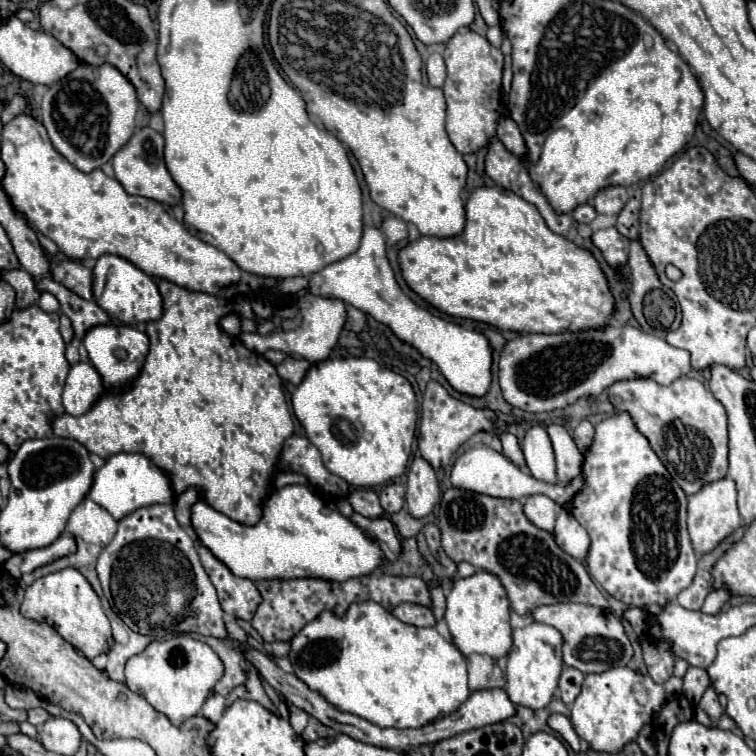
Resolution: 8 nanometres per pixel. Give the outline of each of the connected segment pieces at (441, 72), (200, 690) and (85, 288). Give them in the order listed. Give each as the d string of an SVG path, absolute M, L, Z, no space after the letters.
M432 54L426 62L426 74L428 74L428 80L432 86L440 88L446 80L446 66L444 66L444 60L440 54Z
M188 634L152 642L142 654L136 654L126 662L126 686L144 696L156 712L168 716L176 726L200 712L214 684L220 680L220 674L224 674L224 664L218 654L208 644L198 642Z
M64 260L52 270L52 278L78 294L84 300L92 300L92 270L74 262Z

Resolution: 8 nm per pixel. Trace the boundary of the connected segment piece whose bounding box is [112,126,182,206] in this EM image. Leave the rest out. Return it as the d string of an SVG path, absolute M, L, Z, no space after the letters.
M150 126L138 128L132 134L132 138L128 140L128 144L114 154L112 166L114 166L116 180L128 190L128 194L146 196L146 198L158 200L158 202L162 202L166 206L178 204L180 198L182 198L180 188L176 186L176 182L172 180L172 176L168 174L166 164L164 164L164 138L162 138L160 132L152 130Z

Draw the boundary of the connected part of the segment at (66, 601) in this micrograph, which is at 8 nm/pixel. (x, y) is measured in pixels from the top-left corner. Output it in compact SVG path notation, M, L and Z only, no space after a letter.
M64 568L60 572L52 572L48 576L34 580L34 584L26 588L20 612L34 622L50 624L66 642L70 642L76 650L80 650L88 660L110 650L112 644L110 620L102 610L100 598L76 568Z

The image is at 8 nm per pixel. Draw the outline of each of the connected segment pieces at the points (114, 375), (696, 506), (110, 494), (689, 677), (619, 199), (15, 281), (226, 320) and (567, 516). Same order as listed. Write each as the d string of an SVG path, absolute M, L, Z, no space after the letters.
M104 324L94 326L84 336L84 346L88 350L88 358L96 372L100 374L106 388L124 388L130 384L142 370L146 354L148 354L148 336L132 326L116 326L116 324Z
M722 478L704 486L698 494L688 498L688 532L696 552L712 552L726 536L730 536L740 526L740 514L736 508L736 484L732 478Z
M116 454L106 460L106 464L96 472L94 484L90 488L88 498L92 498L98 506L108 510L112 518L122 520L138 508L152 506L152 504L172 504L174 492L166 474L152 464L142 454Z
M690 666L688 672L683 677L683 694L692 704L697 705L704 693L704 690L710 685L708 672L704 668Z
M610 186L600 190L594 196L594 208L598 214L608 214L608 216L616 216L624 204L628 202L628 192L622 186Z
M24 268L2 270L2 280L16 290L16 306L30 306L38 302L41 292L35 288L32 276Z
M228 314L220 320L220 326L226 334L230 336L238 336L240 334L240 316L238 314Z
M560 510L558 518L556 518L556 528L554 528L554 540L556 544L568 552L570 556L574 556L576 560L586 560L588 550L590 550L590 536L588 532L576 522L576 518L572 518L572 514L568 510Z

